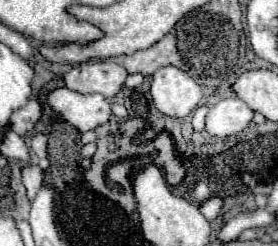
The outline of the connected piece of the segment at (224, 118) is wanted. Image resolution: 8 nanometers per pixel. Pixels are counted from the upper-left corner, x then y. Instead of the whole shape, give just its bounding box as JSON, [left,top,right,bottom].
[206,98,254,138]

